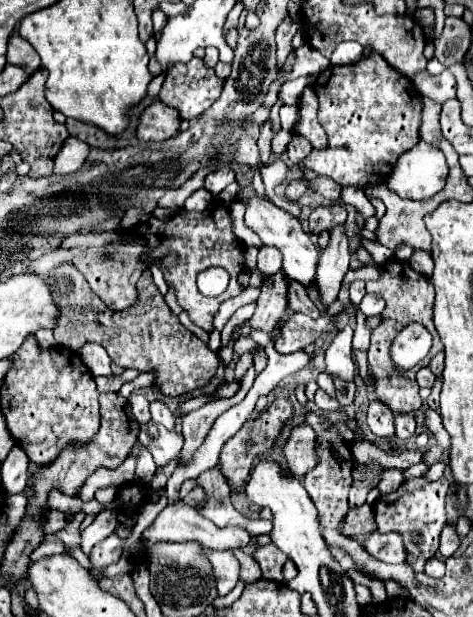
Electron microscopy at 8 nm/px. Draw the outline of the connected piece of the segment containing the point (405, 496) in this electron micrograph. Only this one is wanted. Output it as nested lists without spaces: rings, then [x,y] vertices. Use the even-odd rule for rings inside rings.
[[[410,477],[406,479],[396,491],[382,495],[374,503],[374,513],[376,513],[376,523],[380,533],[388,531],[400,531],[404,535],[404,545],[406,545],[406,563],[414,567],[414,571],[424,571],[426,559],[434,557],[438,553],[438,539],[440,531],[446,525],[446,495],[448,495],[448,479],[440,477],[438,481],[428,481],[424,477]],[[412,535],[420,535],[420,543],[412,541]]]

